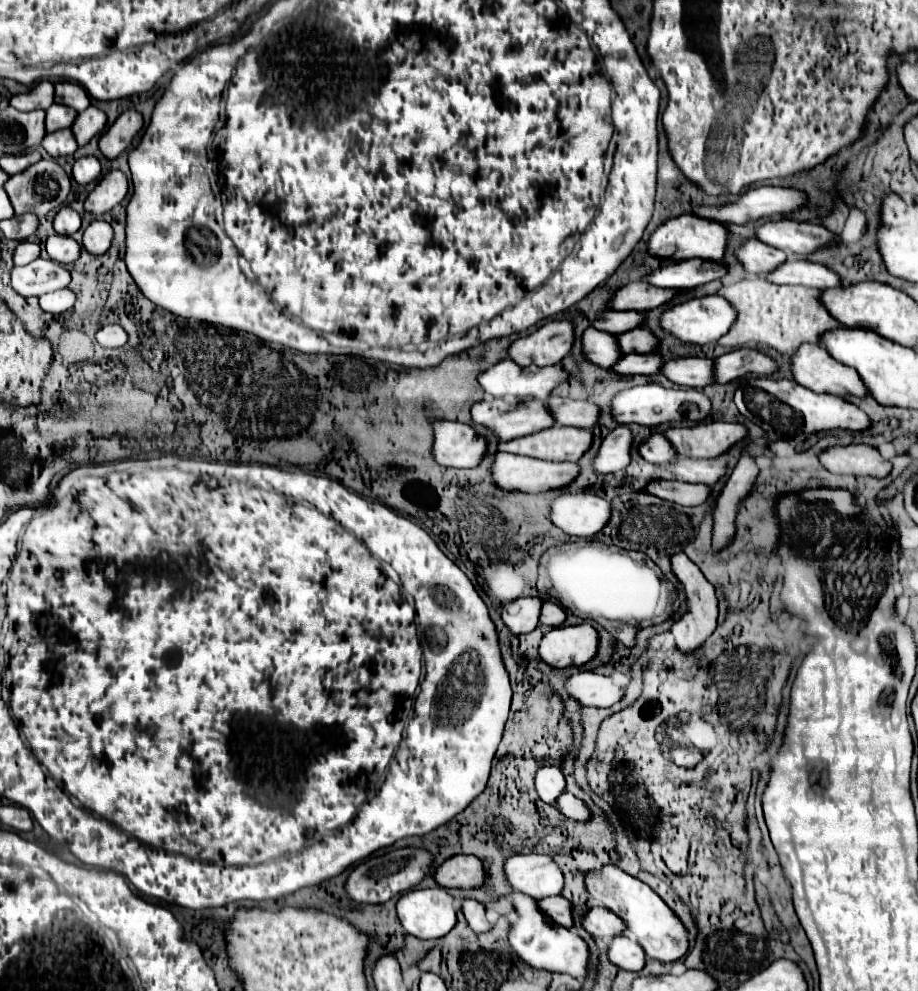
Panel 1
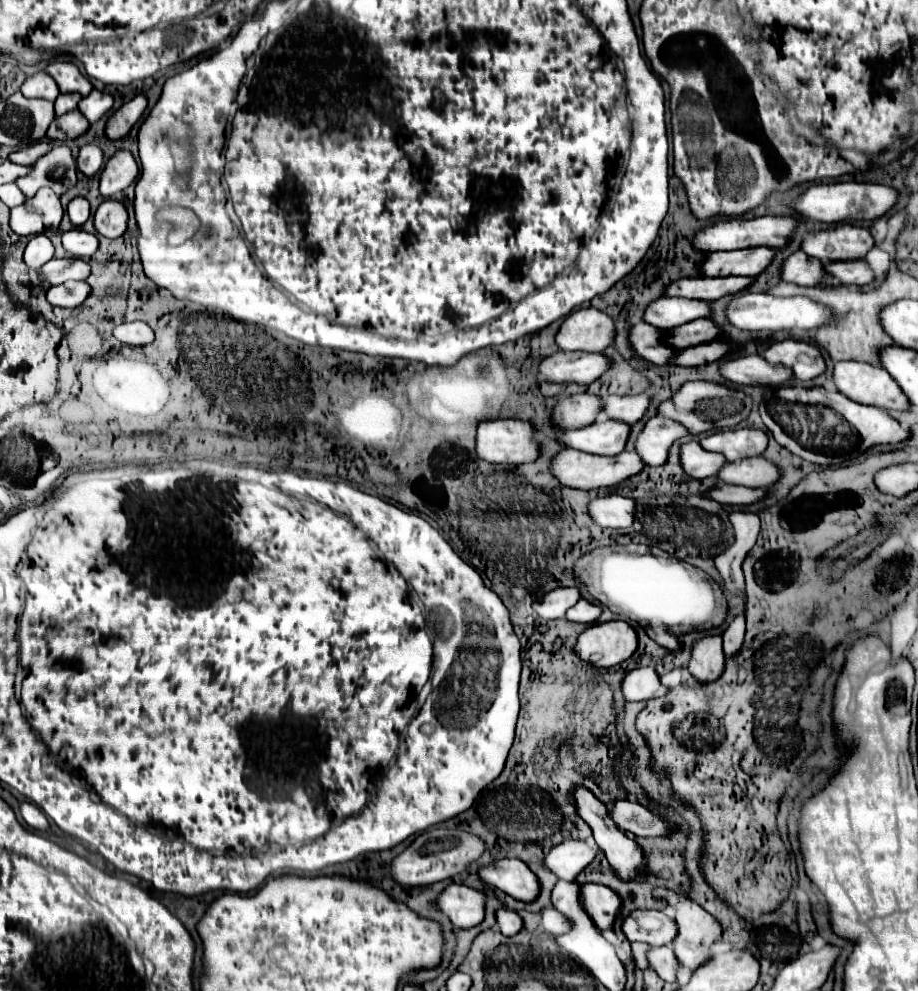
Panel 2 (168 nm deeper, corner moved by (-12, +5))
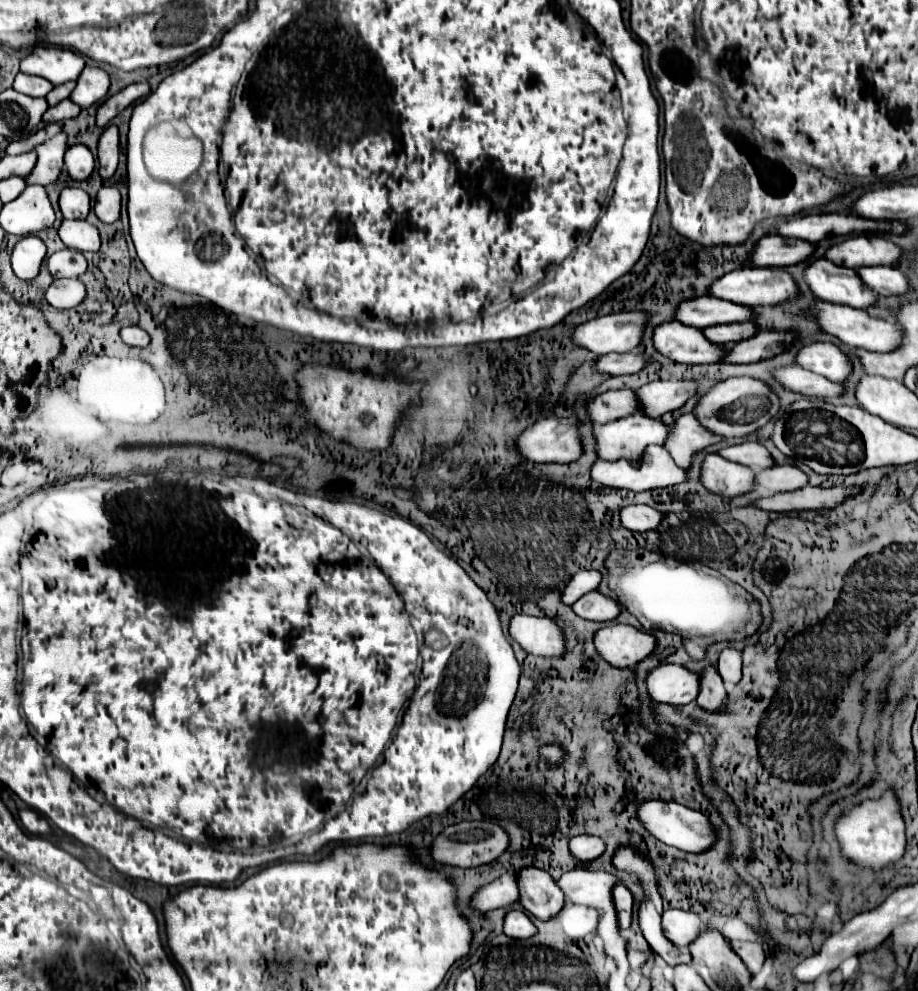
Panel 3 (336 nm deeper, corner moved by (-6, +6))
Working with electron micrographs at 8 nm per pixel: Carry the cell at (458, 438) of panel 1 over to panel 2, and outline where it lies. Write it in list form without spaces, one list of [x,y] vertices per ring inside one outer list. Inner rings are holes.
[[[483,419],[477,425],[477,457],[487,463],[527,463],[537,457],[531,425],[519,419]]]

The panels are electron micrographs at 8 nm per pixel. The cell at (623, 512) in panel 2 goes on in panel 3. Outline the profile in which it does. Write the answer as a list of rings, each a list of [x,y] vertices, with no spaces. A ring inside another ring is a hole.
[[[635,504],[635,506],[627,506],[621,510],[621,522],[625,528],[635,530],[635,532],[647,532],[647,530],[657,530],[659,524],[663,522],[663,514],[657,512],[651,506],[643,506],[643,504]]]

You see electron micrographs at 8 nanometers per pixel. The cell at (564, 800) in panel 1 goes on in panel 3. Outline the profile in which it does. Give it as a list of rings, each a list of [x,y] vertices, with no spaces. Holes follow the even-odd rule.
[[[649,800],[643,802],[637,808],[637,818],[645,824],[645,828],[661,842],[665,842],[667,846],[685,850],[685,852],[693,852],[693,854],[701,854],[707,852],[709,848],[713,848],[713,844],[717,842],[717,834],[709,822],[709,818],[699,812],[699,810],[691,810],[687,806],[681,806],[677,802],[661,802],[661,800]]]

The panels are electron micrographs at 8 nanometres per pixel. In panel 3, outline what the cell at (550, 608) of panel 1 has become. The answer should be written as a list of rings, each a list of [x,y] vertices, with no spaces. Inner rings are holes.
[[[593,590],[585,596],[581,596],[575,604],[573,610],[577,616],[585,620],[595,620],[595,622],[611,622],[619,616],[621,606],[613,596],[605,596],[599,590]]]

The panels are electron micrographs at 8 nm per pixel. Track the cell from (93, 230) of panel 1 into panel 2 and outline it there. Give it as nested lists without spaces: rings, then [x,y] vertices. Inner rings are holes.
[[[103,201],[95,211],[95,229],[107,239],[117,239],[127,229],[127,209],[119,201]]]

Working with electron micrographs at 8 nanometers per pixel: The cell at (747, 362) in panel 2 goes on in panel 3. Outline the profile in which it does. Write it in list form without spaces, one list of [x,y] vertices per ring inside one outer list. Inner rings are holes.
[[[785,366],[785,368],[777,368],[775,378],[779,380],[781,386],[799,392],[803,396],[809,398],[823,398],[823,400],[831,400],[837,396],[843,396],[845,386],[839,382],[831,382],[825,376],[813,374],[809,370],[803,370],[801,366]]]

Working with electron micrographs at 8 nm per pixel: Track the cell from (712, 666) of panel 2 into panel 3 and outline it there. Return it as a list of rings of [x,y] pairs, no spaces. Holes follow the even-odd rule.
[[[707,668],[701,672],[701,692],[697,696],[697,704],[707,712],[725,712],[727,690],[723,680],[715,668]]]

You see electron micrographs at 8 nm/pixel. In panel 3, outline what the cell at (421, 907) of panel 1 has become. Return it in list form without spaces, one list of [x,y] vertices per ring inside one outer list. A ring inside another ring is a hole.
[[[505,872],[501,878],[497,878],[495,882],[487,884],[485,888],[481,888],[471,906],[475,910],[495,910],[495,908],[507,908],[511,904],[519,902],[519,886],[517,886],[517,874],[515,872]]]

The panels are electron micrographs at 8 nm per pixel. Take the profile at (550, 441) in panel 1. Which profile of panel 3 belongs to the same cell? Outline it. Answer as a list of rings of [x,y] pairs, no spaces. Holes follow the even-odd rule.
[[[633,414],[595,428],[597,448],[601,460],[631,460],[633,468],[639,468],[641,456],[647,446],[665,446],[671,426],[663,420]]]

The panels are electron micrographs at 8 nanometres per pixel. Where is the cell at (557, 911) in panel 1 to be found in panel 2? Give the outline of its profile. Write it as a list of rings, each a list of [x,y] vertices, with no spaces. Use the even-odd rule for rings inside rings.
[[[593,883],[583,885],[579,889],[579,895],[583,895],[581,907],[585,913],[589,913],[591,921],[599,929],[611,929],[613,919],[621,907],[619,895],[605,885],[593,885]]]

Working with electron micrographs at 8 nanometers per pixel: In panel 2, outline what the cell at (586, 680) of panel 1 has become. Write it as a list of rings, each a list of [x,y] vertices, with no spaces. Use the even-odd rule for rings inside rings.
[[[639,667],[625,673],[621,681],[621,691],[627,701],[647,701],[667,693],[667,687],[659,683],[653,667]]]

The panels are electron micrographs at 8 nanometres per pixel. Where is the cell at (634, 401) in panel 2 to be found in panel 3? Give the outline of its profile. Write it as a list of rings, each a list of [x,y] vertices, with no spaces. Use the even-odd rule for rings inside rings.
[[[665,380],[665,382],[651,382],[637,390],[645,414],[653,418],[661,418],[667,412],[679,410],[697,394],[695,380]]]

